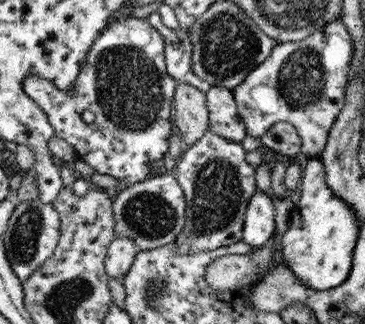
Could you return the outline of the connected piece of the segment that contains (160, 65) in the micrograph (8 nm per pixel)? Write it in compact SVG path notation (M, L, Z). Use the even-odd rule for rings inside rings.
M122 16L110 23L104 33L92 46L88 58L80 70L80 77L72 88L61 90L50 79L33 75L25 78L23 90L32 96L37 104L46 111L49 121L55 129L56 136L66 140L79 156L78 161L86 162L94 168L95 173L109 174L118 178L122 188L145 180L149 174L147 160L161 162L161 156L167 152L169 136L173 132L171 124L171 102L176 94L175 79L167 73L165 66L165 41L159 31L146 19ZM89 111L90 121L83 120L83 112Z

